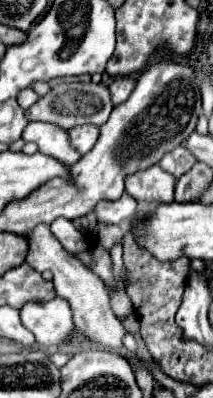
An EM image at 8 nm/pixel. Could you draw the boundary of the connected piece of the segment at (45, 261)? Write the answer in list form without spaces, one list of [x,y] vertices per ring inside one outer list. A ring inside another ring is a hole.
[[[37,228],[37,232],[31,232],[27,238],[29,238],[31,248],[29,248],[29,256],[25,262],[35,270],[49,268],[53,272],[55,292],[59,298],[65,298],[69,302],[77,330],[81,330],[87,338],[91,338],[107,348],[119,350],[123,346],[121,340],[125,336],[125,328],[121,326],[121,322],[117,320],[117,316],[113,314],[113,310],[109,306],[109,294],[107,294],[103,280],[97,274],[93,274],[77,256],[65,252],[65,248],[61,248],[61,244],[57,244],[57,238],[49,232],[49,228]]]

